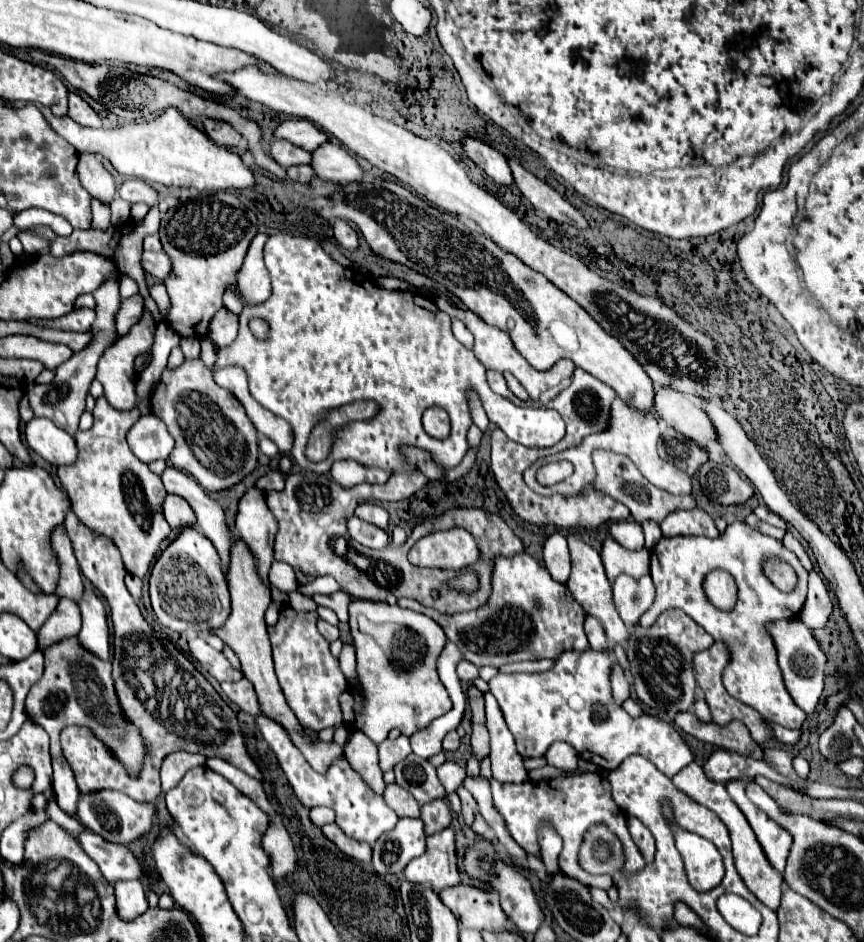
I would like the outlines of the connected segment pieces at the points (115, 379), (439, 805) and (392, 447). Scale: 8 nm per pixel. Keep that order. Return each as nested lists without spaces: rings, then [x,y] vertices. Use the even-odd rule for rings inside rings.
[[[144,311],[144,317],[122,337],[116,339],[116,343],[112,347],[108,347],[108,351],[100,357],[98,363],[98,375],[96,379],[102,383],[104,387],[104,397],[108,399],[108,403],[120,411],[126,409],[134,409],[136,407],[136,393],[134,393],[134,359],[140,353],[146,353],[152,343],[154,343],[154,331],[156,331],[156,323],[150,317],[148,311]]]
[[[436,799],[436,801],[422,805],[422,817],[420,819],[424,821],[426,835],[432,835],[432,833],[442,831],[450,825],[452,811],[450,811],[446,799]]]
[[[286,233],[272,235],[264,247],[264,261],[272,277],[272,295],[268,301],[256,307],[244,307],[240,317],[240,331],[236,341],[230,347],[218,347],[216,369],[238,365],[248,375],[248,385],[252,397],[272,411],[292,423],[294,431],[294,449],[292,459],[296,465],[314,471],[314,473],[328,473],[334,461],[340,459],[354,459],[364,465],[378,465],[398,471],[412,471],[400,453],[400,445],[416,445],[434,455],[434,459],[450,471],[456,467],[468,451],[466,431],[472,425],[466,389],[474,387],[484,403],[484,409],[492,423],[502,425],[508,439],[524,445],[524,447],[550,447],[556,445],[564,437],[564,421],[552,409],[540,409],[529,406],[517,406],[490,391],[486,383],[486,369],[472,351],[468,351],[456,337],[452,335],[452,321],[442,311],[430,311],[416,303],[416,293],[412,291],[388,291],[378,289],[372,279],[366,275],[356,273],[348,267],[336,263],[312,237],[294,236]],[[250,319],[264,319],[268,323],[268,337],[262,341],[258,339],[248,323]],[[358,399],[372,399],[380,405],[378,415],[366,423],[350,423],[336,433],[336,443],[332,453],[320,461],[312,463],[306,459],[304,449],[314,424],[322,421],[332,409],[338,409],[346,403]],[[428,407],[442,407],[452,421],[452,431],[446,439],[430,437],[422,427],[422,413]]]

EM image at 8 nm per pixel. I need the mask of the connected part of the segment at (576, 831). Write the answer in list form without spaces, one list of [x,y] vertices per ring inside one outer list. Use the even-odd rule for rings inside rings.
[[[584,773],[580,777],[562,777],[560,775],[560,777],[548,779],[548,781],[524,781],[524,783],[516,783],[516,785],[514,783],[500,783],[500,781],[492,779],[490,787],[492,787],[494,809],[502,815],[502,819],[506,823],[506,829],[510,831],[512,839],[526,853],[540,857],[540,847],[538,847],[538,839],[536,839],[538,827],[548,823],[556,829],[556,833],[564,841],[562,853],[558,855],[558,865],[560,865],[560,871],[564,871],[564,875],[568,875],[570,879],[576,879],[576,881],[584,883],[586,887],[600,887],[600,889],[608,891],[608,887],[604,887],[604,875],[592,877],[586,871],[582,871],[578,861],[576,861],[578,859],[578,849],[580,849],[580,843],[582,843],[582,835],[594,823],[606,823],[616,833],[619,841],[622,841],[624,853],[626,853],[626,869],[630,873],[636,873],[646,865],[638,847],[630,839],[630,833],[628,833],[626,825],[626,815],[619,807],[614,805],[614,799],[610,795],[610,783],[602,775],[598,775],[598,773]]]

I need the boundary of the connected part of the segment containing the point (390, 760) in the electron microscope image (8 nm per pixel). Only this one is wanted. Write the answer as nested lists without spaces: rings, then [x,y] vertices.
[[[400,735],[396,741],[384,741],[378,745],[378,765],[382,771],[390,771],[398,761],[410,755],[410,739]]]

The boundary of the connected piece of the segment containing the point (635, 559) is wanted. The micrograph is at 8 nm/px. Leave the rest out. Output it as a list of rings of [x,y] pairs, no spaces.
[[[608,537],[602,545],[602,563],[608,575],[608,581],[614,583],[614,579],[620,573],[632,575],[632,577],[642,577],[648,573],[648,549],[640,549],[640,551],[630,551],[626,547],[622,547],[620,543],[616,543],[612,537]]]

